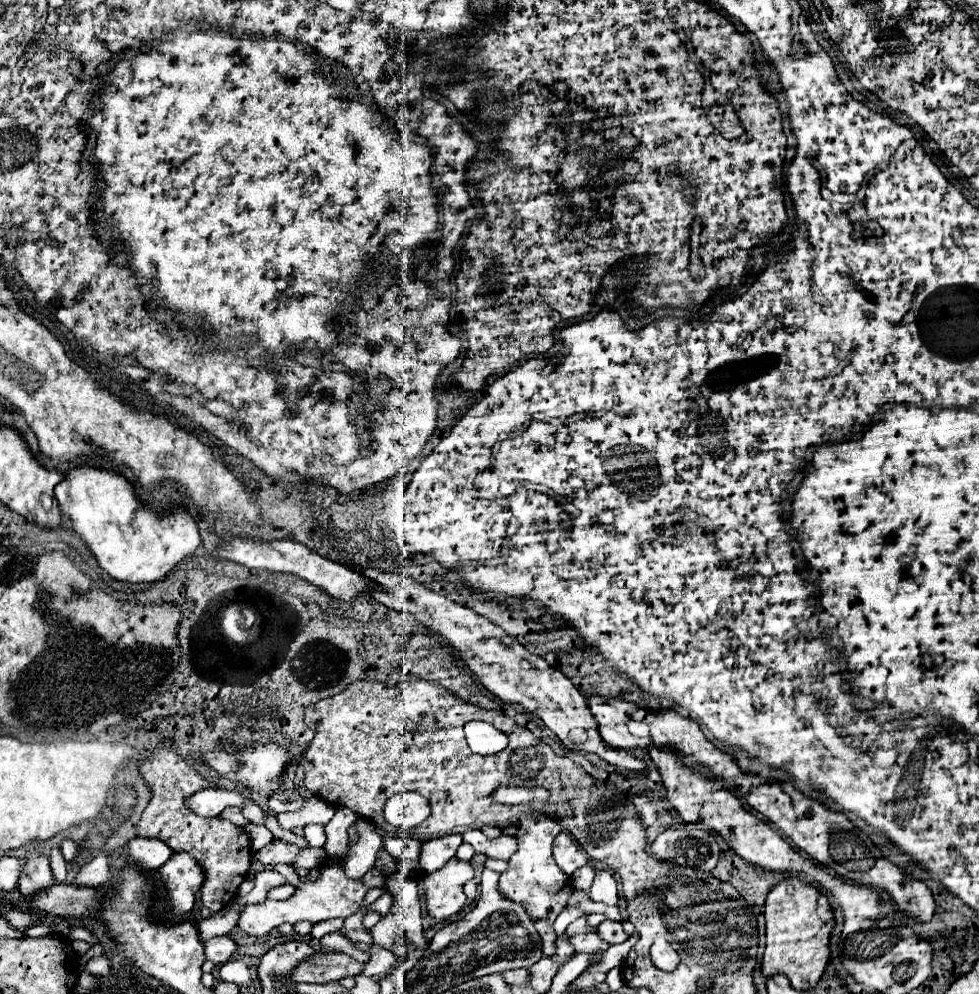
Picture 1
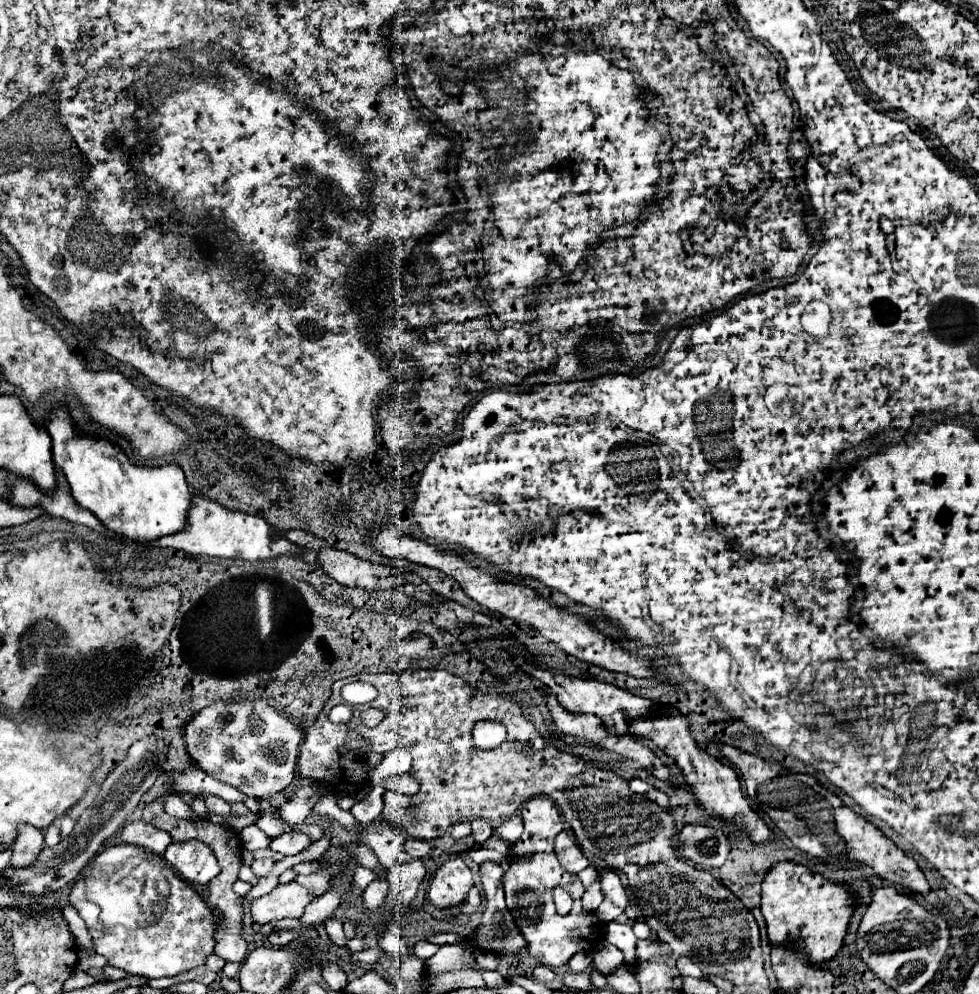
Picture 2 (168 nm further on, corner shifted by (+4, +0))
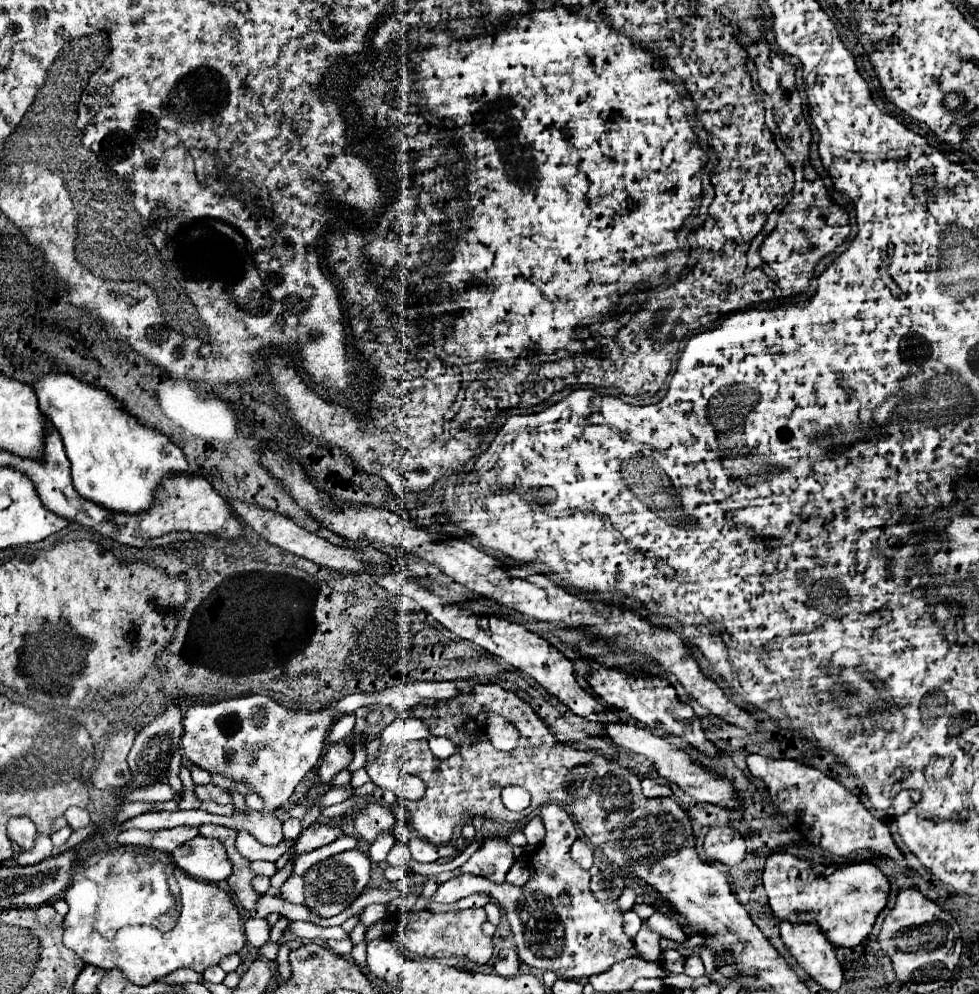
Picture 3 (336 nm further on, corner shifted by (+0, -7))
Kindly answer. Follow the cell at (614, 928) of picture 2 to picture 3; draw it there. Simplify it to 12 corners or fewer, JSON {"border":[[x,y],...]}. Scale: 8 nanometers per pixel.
{"border":[[634,910],[624,914],[624,930],[634,938],[642,918]]}

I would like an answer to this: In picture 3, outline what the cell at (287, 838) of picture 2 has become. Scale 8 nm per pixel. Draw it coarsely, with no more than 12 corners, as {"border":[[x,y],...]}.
{"border":[[312,824],[298,836],[296,854],[326,846],[340,836],[336,824]]}

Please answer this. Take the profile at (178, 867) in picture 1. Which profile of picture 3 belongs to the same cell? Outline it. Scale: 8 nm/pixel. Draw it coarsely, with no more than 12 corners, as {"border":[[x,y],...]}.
{"border":[[196,836],[172,852],[180,870],[204,882],[232,874],[226,848]]}

